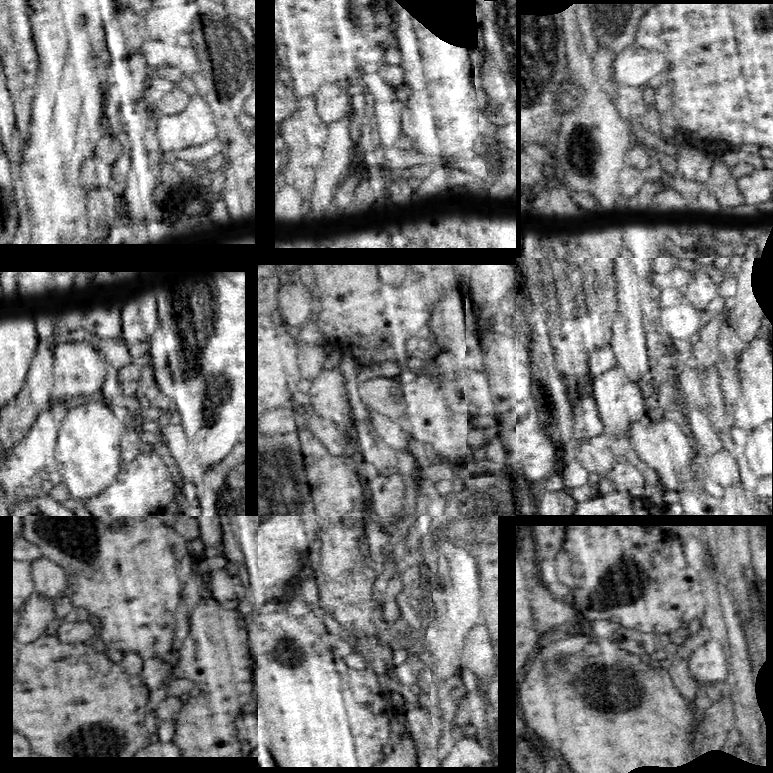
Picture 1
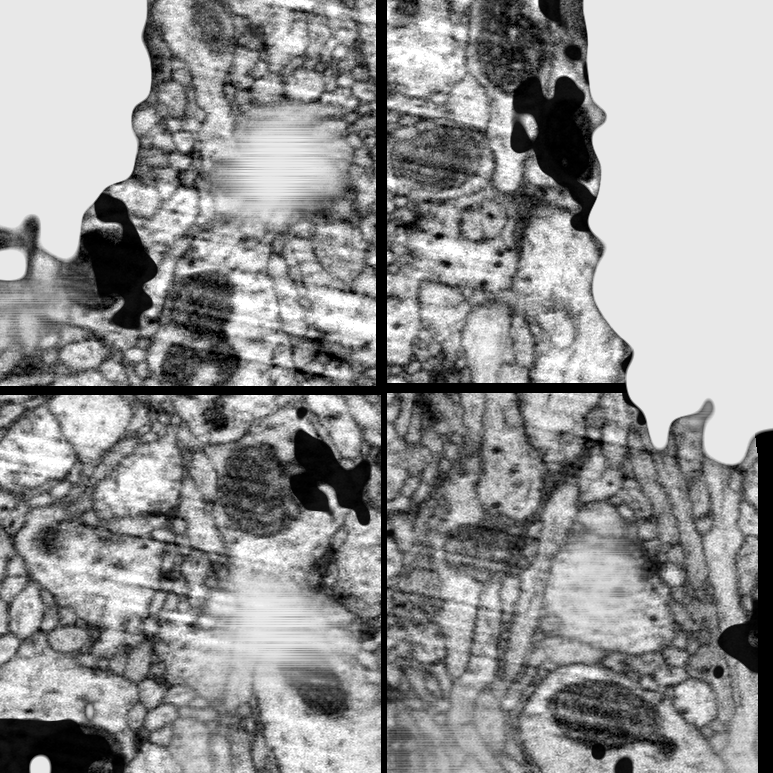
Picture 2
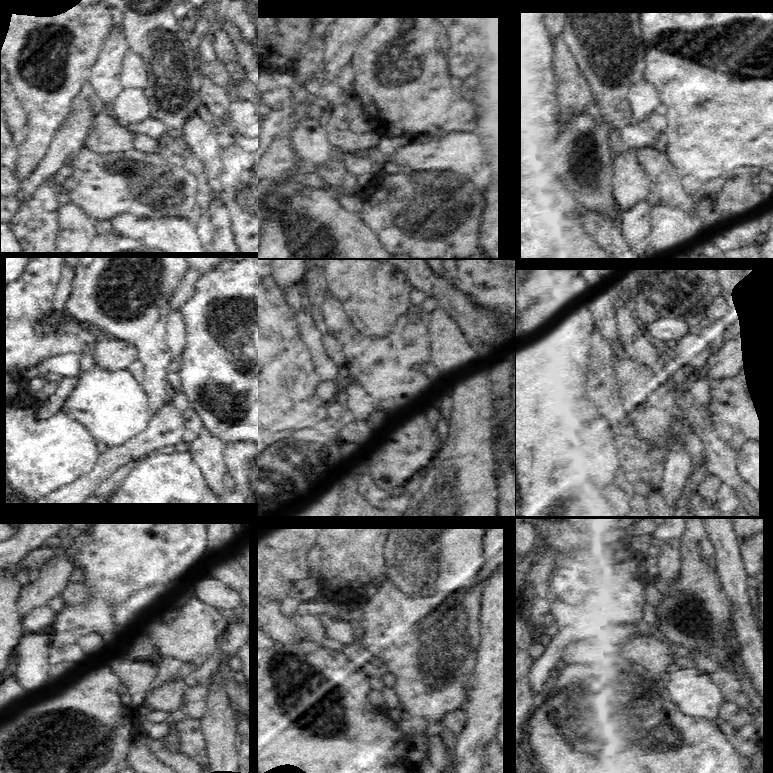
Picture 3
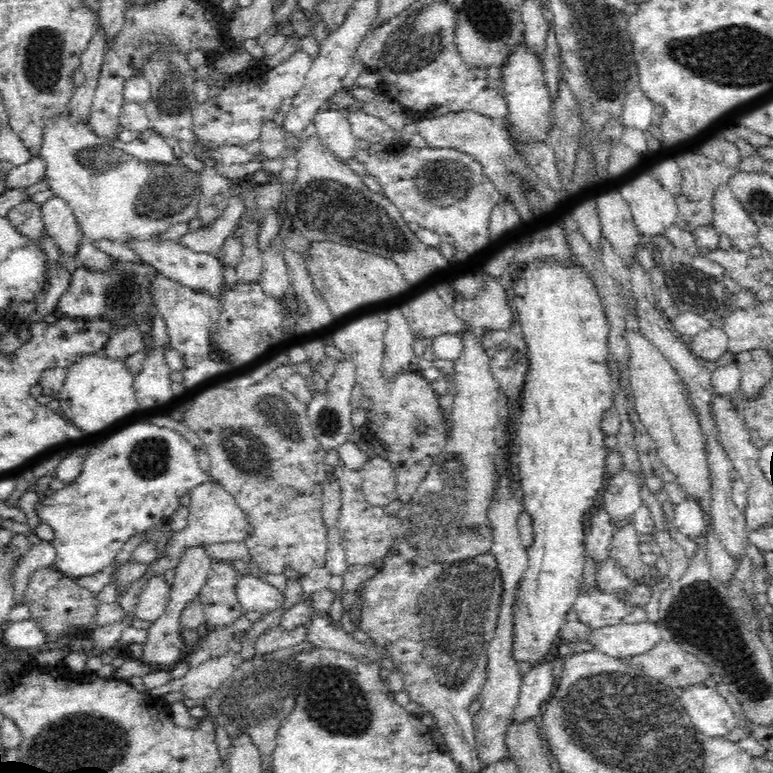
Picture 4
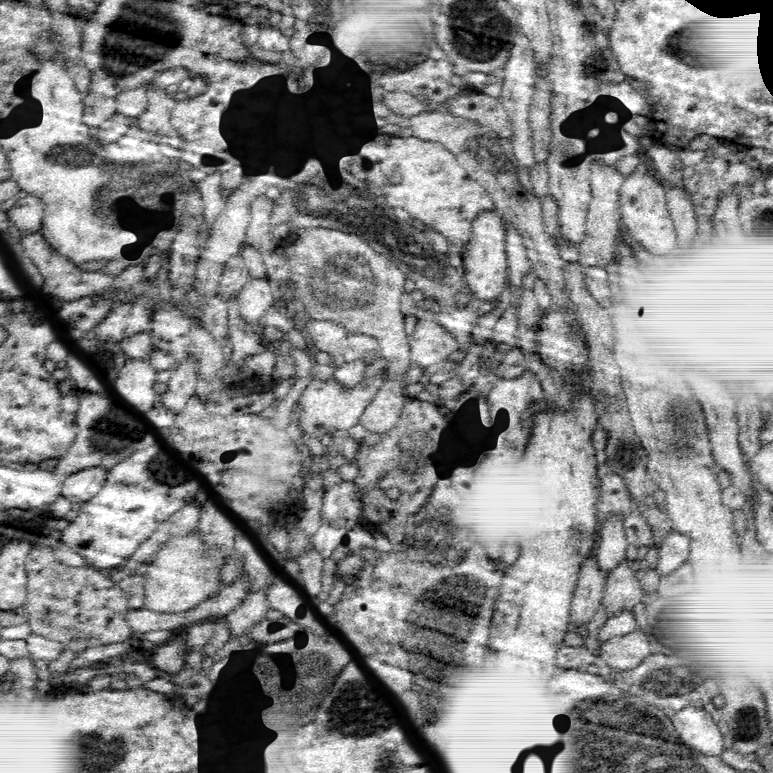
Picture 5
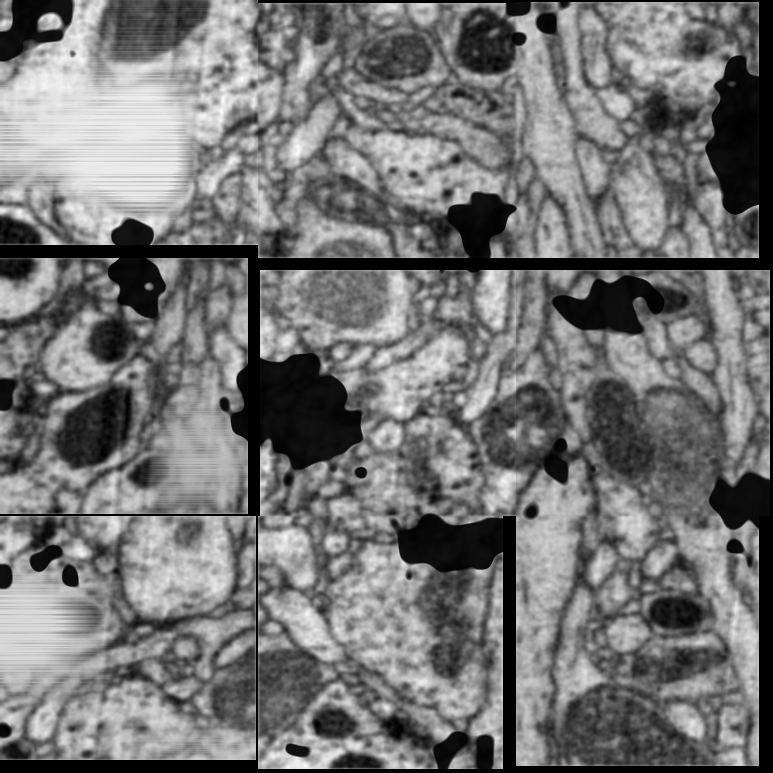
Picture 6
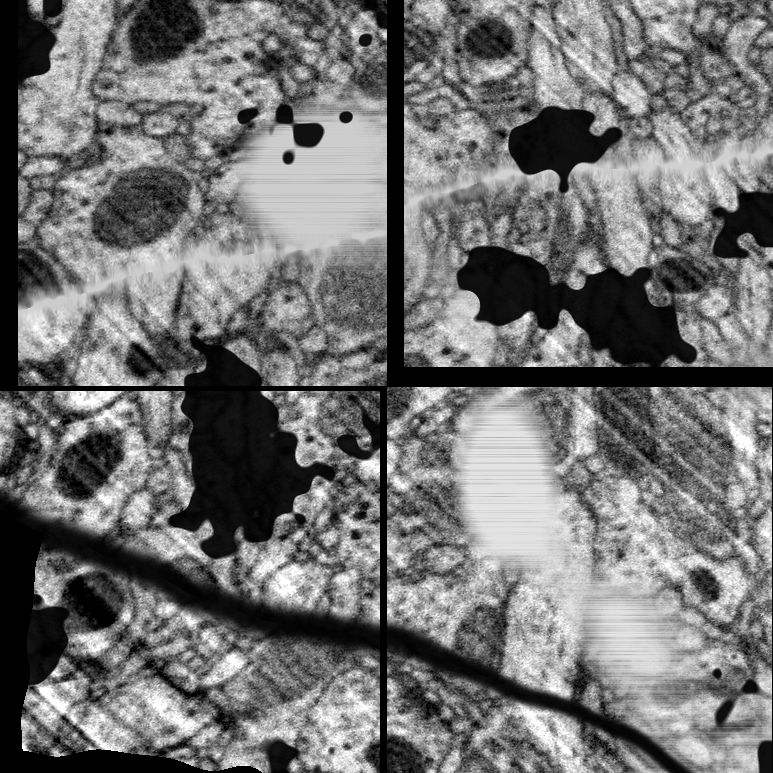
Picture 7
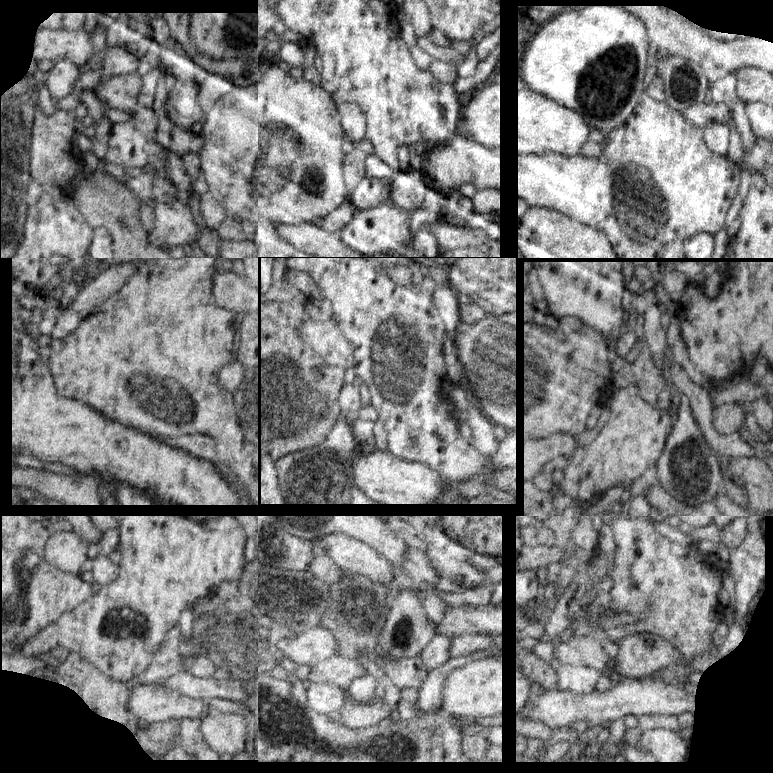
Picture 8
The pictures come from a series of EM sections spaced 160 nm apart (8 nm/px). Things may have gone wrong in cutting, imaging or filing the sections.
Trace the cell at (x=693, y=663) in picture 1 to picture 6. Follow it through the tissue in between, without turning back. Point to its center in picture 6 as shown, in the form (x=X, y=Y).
(x=687, y=720)

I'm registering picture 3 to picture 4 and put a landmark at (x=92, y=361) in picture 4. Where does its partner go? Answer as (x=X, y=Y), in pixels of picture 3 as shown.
(x=99, y=354)

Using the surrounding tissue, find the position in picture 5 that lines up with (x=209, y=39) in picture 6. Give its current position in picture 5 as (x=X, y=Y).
(x=201, y=58)

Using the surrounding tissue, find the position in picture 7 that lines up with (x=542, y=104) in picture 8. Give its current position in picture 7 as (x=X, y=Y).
(x=87, y=341)

